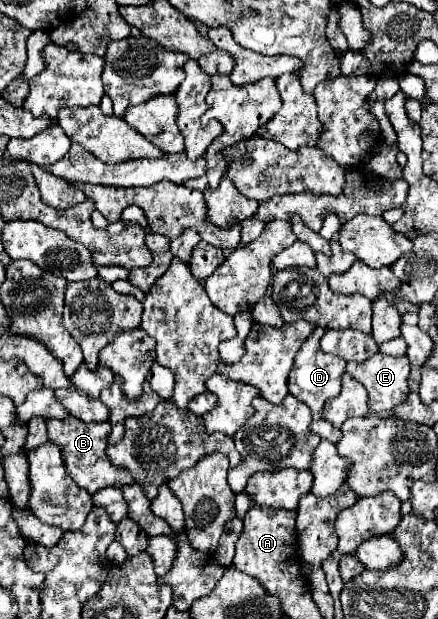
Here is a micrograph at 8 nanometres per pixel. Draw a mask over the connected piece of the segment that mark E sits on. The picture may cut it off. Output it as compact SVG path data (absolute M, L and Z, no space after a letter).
M374 354L362 364L350 362L346 372L368 390L372 412L392 412L408 398L410 362L406 356Z

